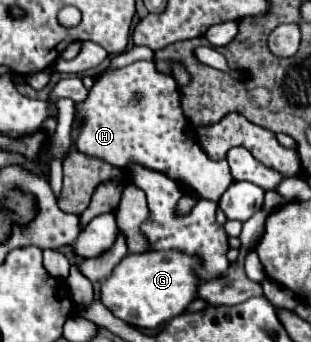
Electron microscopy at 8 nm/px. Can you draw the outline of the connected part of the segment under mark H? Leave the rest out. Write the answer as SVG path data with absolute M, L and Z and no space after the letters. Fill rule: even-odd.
M140 60L128 67L116 69L116 71L104 71L102 77L94 83L90 89L90 95L86 101L76 105L76 113L84 115L84 135L80 135L80 153L102 159L106 163L112 163L114 167L124 167L128 163L140 163L146 167L152 167L154 171L162 171L170 179L178 179L184 185L198 191L200 197L218 201L224 191L230 187L232 181L252 181L260 185L264 191L276 191L278 185L286 179L282 173L266 167L244 147L234 147L228 152L226 161L212 161L206 157L202 147L196 143L196 133L192 123L186 119L182 105L180 105L180 89L172 77L156 72L155 63Z

